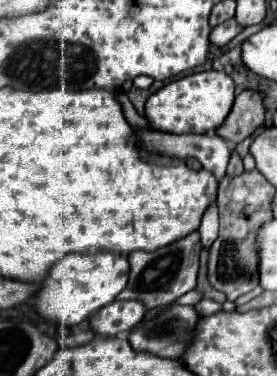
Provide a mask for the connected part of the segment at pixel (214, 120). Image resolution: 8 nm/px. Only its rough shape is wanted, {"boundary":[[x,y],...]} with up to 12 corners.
{"boundary":[[224,71],[192,73],[146,101],[152,129],[210,133],[234,103]]}

